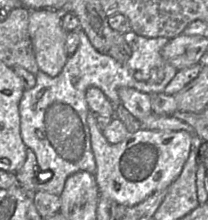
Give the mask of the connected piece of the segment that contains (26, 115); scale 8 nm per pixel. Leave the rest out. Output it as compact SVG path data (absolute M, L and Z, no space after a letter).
M80 27L75 32L79 38L79 44L75 52L69 55L66 64L60 74L50 77L39 70L36 77L36 85L23 92L19 102L20 134L27 148L31 149L38 163L38 183L36 191L46 191L60 195L64 189L67 178L78 172L96 172L95 157L91 147L91 137L87 116L90 112L86 101L86 90L89 87L99 88L107 98L115 105L120 105L118 89L121 87L134 88L146 94L164 92L165 87L175 76L177 69L162 69L156 73L160 79L160 86L144 86L138 84L133 71L143 73L143 81L148 82L153 75L152 68L133 69L126 68L126 62L120 63L108 54L96 50L87 35Z

